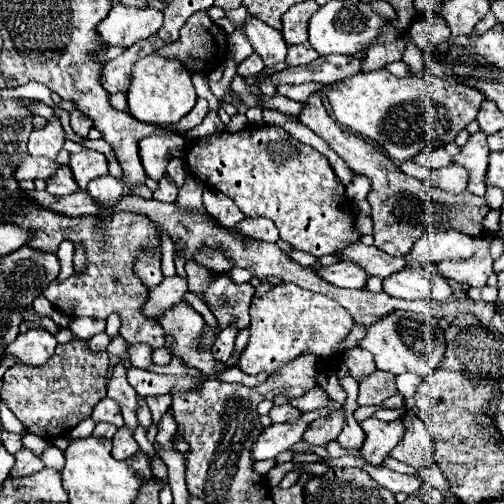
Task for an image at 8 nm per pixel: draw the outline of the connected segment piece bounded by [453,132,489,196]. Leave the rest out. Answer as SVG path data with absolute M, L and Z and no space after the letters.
M483 132L471 134L467 144L461 148L457 156L453 156L453 164L463 166L471 172L471 183L467 189L473 194L483 196L485 194L485 170L487 170L487 160L489 160L489 148L487 148L487 136Z

